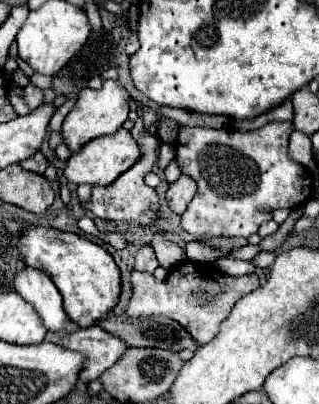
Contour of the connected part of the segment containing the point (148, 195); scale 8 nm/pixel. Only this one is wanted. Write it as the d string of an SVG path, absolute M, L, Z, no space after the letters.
M138 117L135 121L134 128L130 130L132 138L136 140L136 144L140 146L140 158L138 162L126 170L124 174L120 174L110 186L94 186L92 190L92 198L88 204L84 204L86 210L90 210L94 216L102 218L102 220L126 220L126 222L136 222L144 228L152 228L154 220L158 218L158 210L160 210L160 198L156 194L154 188L146 186L144 176L148 172L152 172L152 168L156 166L156 148L160 146L160 138L158 136L150 136L144 132L143 118Z

